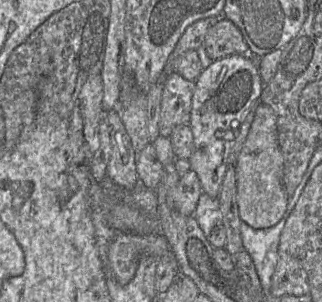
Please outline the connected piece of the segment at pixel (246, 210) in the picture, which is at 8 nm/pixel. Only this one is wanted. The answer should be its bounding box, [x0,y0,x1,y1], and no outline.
[235,103,287,229]

